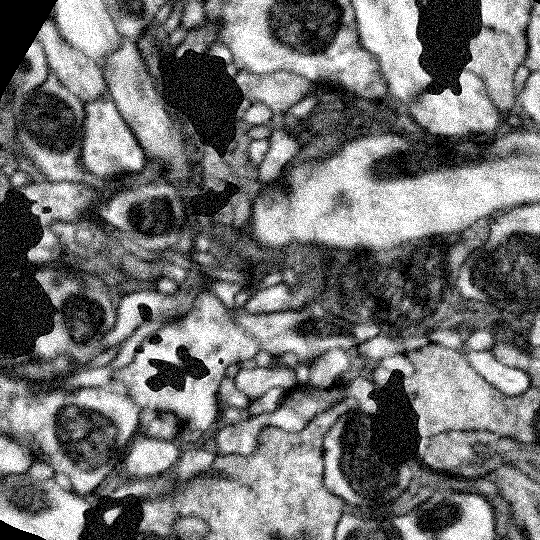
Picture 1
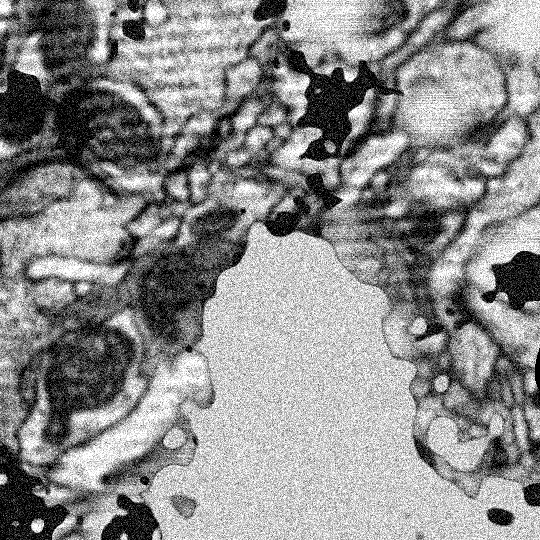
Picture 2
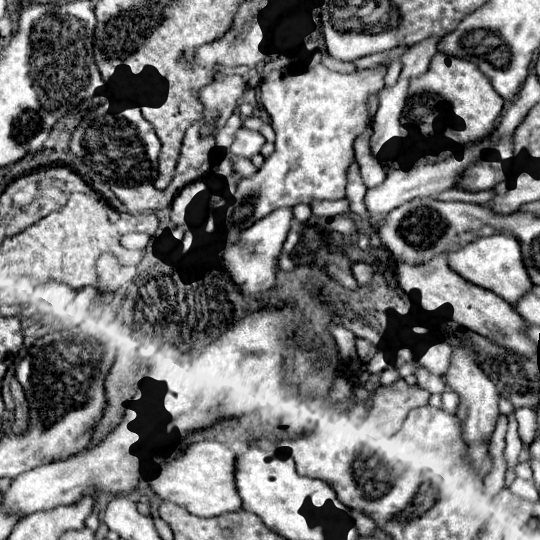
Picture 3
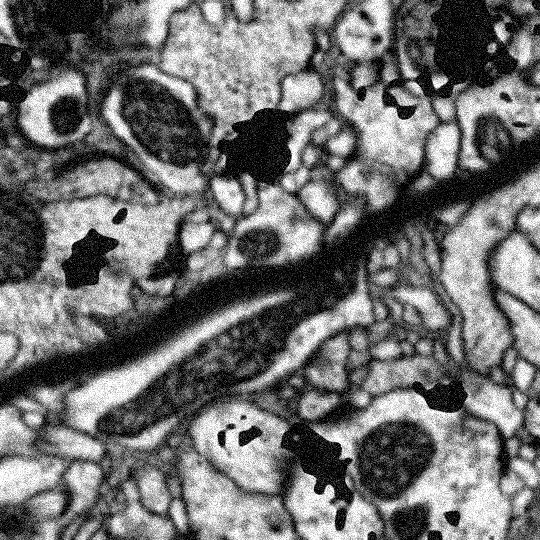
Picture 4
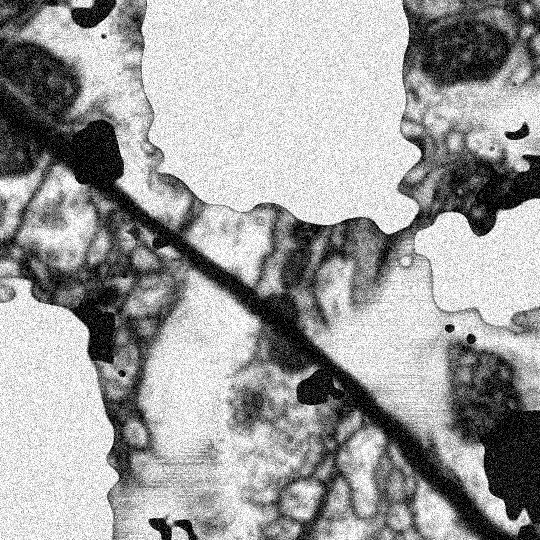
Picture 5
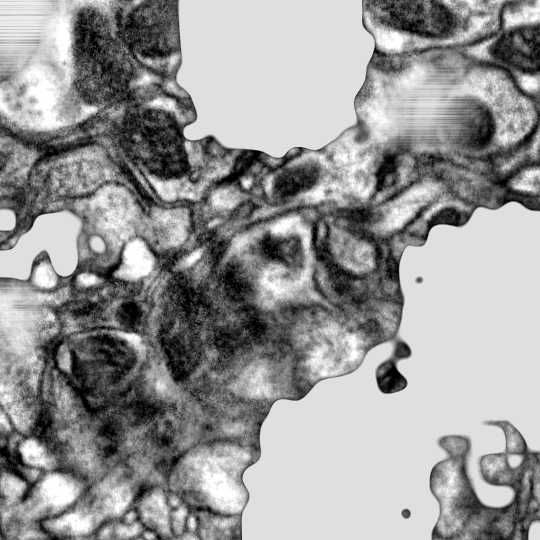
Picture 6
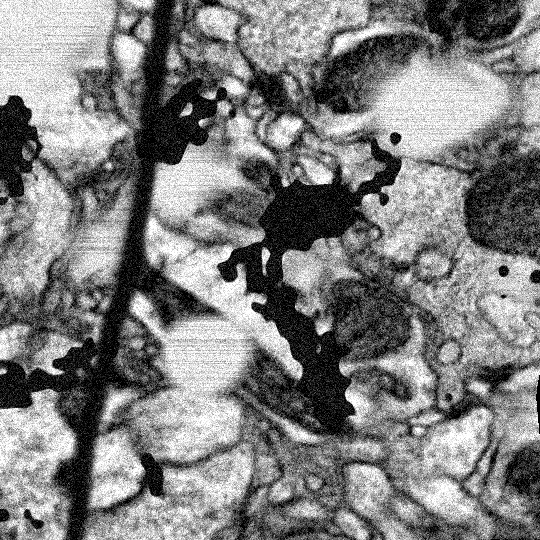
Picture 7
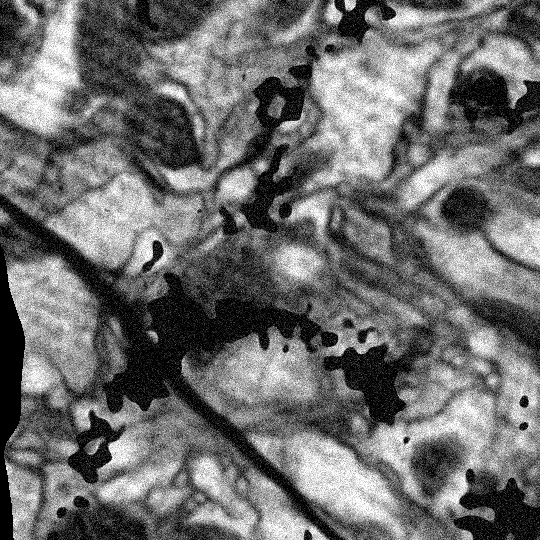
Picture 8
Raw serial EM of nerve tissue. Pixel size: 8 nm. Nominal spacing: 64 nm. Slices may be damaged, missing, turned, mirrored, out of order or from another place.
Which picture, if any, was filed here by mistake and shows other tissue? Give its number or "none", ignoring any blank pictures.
5

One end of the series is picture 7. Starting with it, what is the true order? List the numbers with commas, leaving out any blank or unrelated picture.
7, 4, 2, 1, 3, 8, 6

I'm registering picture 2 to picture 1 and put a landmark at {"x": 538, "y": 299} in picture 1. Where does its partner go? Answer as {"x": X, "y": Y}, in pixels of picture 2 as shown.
{"x": 51, "y": 352}

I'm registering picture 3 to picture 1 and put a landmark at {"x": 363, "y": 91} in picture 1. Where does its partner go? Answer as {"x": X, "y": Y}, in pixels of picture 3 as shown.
{"x": 297, "y": 441}

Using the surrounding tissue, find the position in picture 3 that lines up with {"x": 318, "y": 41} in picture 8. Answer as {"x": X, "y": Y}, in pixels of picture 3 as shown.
{"x": 267, "y": 64}

